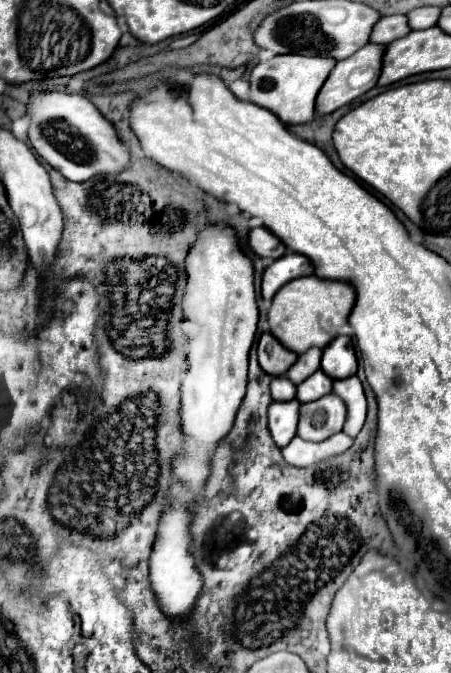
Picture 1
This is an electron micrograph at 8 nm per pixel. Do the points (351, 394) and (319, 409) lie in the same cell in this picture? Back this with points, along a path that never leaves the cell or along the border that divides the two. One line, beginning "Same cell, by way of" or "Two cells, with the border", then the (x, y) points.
Two cells, with the border (332, 393), (338, 396), (338, 398), (341, 398), (342, 402), (346, 405), (347, 414), (343, 425), (343, 431)

